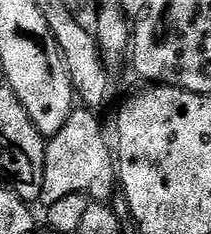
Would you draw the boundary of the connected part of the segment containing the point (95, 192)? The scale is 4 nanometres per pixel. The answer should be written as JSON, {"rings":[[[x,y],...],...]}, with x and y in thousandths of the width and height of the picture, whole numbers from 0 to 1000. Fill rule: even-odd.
{"rings":[[[360,462],[336,474],[327,513],[308,513],[289,564],[270,564],[223,607],[213,752],[185,842],[185,863],[209,885],[270,872],[270,855],[308,855],[308,838],[351,829],[403,829],[436,855],[507,855],[550,825],[555,675],[536,654],[531,611],[521,624],[488,577],[469,500],[445,470]]]}

